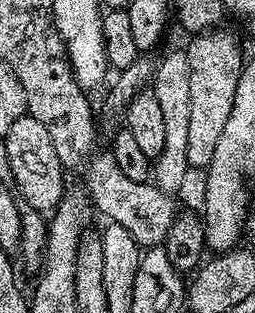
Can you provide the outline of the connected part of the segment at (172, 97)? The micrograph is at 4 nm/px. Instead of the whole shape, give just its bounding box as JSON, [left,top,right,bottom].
[151,49,193,192]

